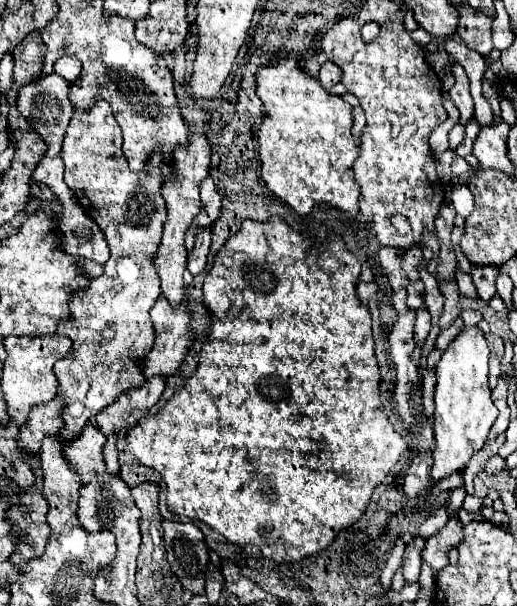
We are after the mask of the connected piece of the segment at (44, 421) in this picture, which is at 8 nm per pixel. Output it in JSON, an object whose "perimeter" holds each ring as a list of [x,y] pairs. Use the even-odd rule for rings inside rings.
{"perimeter":[[[60,395],[48,403],[34,405],[28,421],[22,425],[22,429],[16,437],[18,447],[26,449],[26,453],[30,453],[30,455],[32,453],[38,455],[44,437],[58,437],[64,427],[64,421],[60,417],[64,405],[66,405],[66,401],[62,401]]]}

